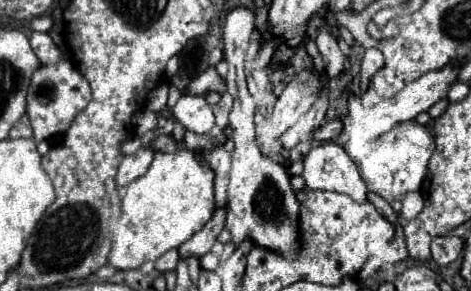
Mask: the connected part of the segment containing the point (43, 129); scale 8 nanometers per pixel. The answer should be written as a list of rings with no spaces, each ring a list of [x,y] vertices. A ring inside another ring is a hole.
[[[35,31],[29,41],[31,41],[35,55],[39,57],[39,61],[43,65],[35,71],[35,75],[31,79],[29,95],[27,95],[27,115],[31,119],[33,139],[35,139],[35,143],[39,143],[43,139],[49,139],[51,135],[65,133],[69,129],[75,115],[79,111],[83,111],[87,107],[87,103],[91,101],[91,87],[89,87],[87,79],[81,75],[79,67],[63,57],[63,53],[53,43],[49,33]]]

